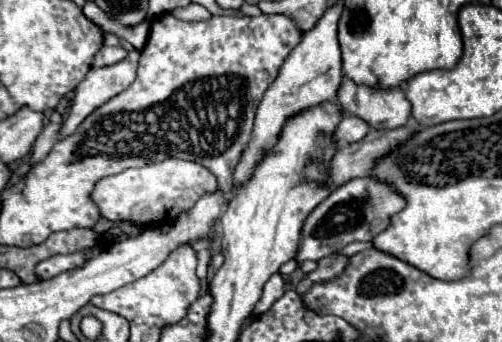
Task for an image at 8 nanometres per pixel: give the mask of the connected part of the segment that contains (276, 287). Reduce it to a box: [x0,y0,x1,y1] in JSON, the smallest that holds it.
[254,274,285,314]

